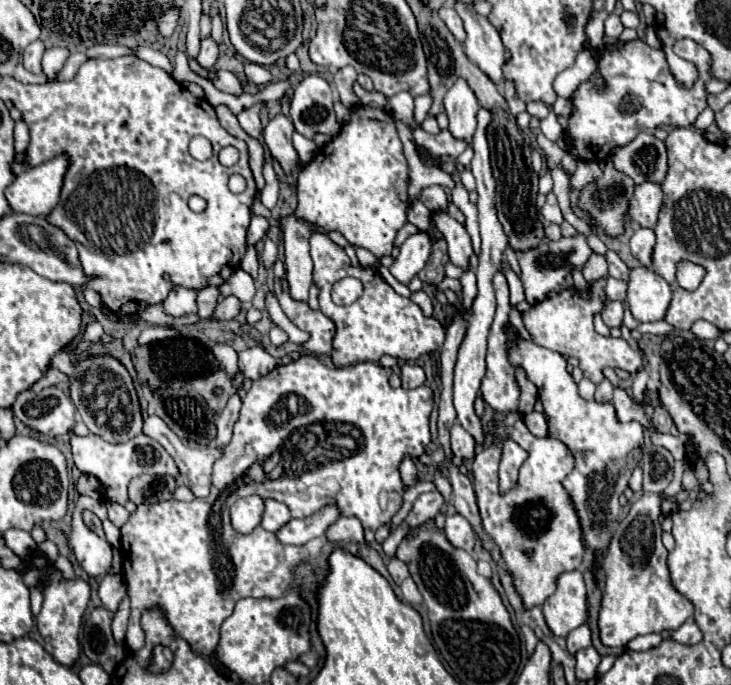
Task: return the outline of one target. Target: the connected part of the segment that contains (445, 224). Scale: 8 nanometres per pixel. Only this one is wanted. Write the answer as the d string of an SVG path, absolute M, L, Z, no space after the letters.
M444 212L434 216L434 224L448 242L450 260L462 268L468 268L468 260L472 256L472 242L470 242L470 236L468 236L464 224L460 224L458 220L450 218Z

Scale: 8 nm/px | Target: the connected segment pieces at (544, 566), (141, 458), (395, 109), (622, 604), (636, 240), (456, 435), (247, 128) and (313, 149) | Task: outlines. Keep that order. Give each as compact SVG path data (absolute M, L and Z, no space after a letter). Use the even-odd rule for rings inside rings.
M508 414L502 420L496 420L494 436L496 442L492 446L484 446L476 454L472 464L474 490L480 506L482 524L500 548L506 568L514 574L514 584L524 600L524 606L542 606L546 598L552 596L552 592L556 590L558 576L562 572L578 570L584 558L580 522L576 520L576 512L572 512L568 492L564 492L562 488L564 476L572 472L572 454L556 438L532 436L526 424L522 422L520 414ZM506 434L514 442L518 442L530 456L520 468L518 486L506 496L502 496L498 492L498 462L500 438ZM528 548L532 548L534 554L524 554Z
M72 434L72 456L74 456L74 464L80 472L84 474L92 474L96 476L102 484L104 484L104 498L124 504L128 500L128 482L134 476L140 474L172 474L174 478L180 480L180 470L176 466L176 462L172 460L172 456L164 450L164 446L152 438L146 438L144 434L128 440L128 442L120 442L120 444L112 444L108 440L104 440L98 434L88 434L88 436L78 436Z
M400 92L388 100L388 112L394 120L400 120L410 126L418 126L414 122L414 98L408 92Z
M676 476L674 482L662 494L642 494L618 522L614 536L608 546L608 554L602 562L604 568L604 596L602 596L602 610L598 616L600 626L600 640L604 646L610 648L624 648L632 638L648 632L662 632L674 630L692 618L692 604L680 596L670 580L668 580L668 566L666 566L666 548L662 544L662 528L660 528L660 514L662 502L674 498L682 486L680 478Z
M644 226L634 228L630 250L640 260L640 264L644 264L646 268L650 268L650 256L652 256L654 244L656 244L656 234L652 228L644 228Z
M460 424L452 426L452 430L450 430L450 444L452 444L454 456L464 458L464 460L472 460L474 458L474 446L476 444L474 444L472 436Z
M260 102L242 110L238 114L238 120L240 120L240 126L244 128L244 132L252 138L260 138L260 130L262 130L262 124L260 124L260 118L258 118L258 112L260 109L265 106L265 102Z
M294 132L294 148L300 156L300 162L304 162L304 164L308 164L312 160L312 156L318 152L318 146L298 132Z

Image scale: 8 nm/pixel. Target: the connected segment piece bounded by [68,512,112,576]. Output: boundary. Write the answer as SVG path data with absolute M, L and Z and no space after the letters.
M74 512L72 522L72 536L68 538L68 544L80 562L80 566L90 576L106 576L112 570L112 548L110 544L96 536L92 530L88 530L80 518L78 512Z

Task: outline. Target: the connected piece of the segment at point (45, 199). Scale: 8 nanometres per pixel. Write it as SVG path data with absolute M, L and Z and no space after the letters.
M58 156L36 168L30 168L16 176L16 180L6 188L6 200L14 212L44 216L48 214L60 196L64 172L68 170L68 160Z

